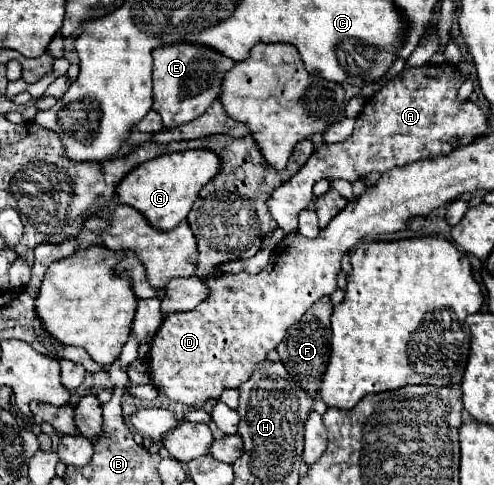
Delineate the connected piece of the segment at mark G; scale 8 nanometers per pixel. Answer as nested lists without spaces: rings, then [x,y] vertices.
[[[186,150],[158,156],[136,166],[118,184],[116,194],[120,204],[136,208],[156,230],[176,228],[190,212],[200,188],[218,174],[218,156],[206,150]]]

